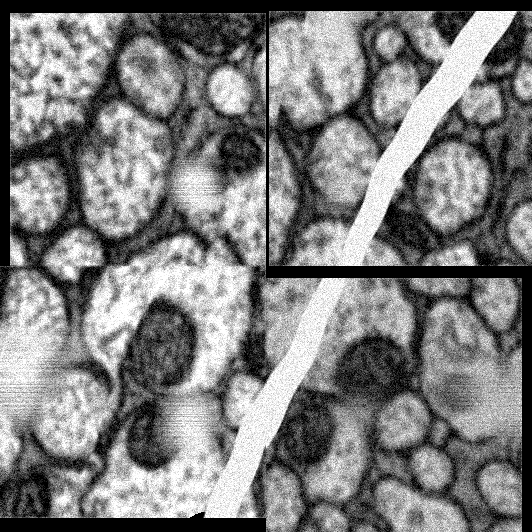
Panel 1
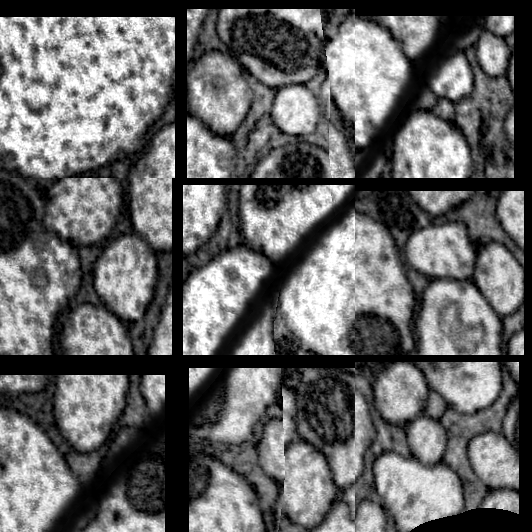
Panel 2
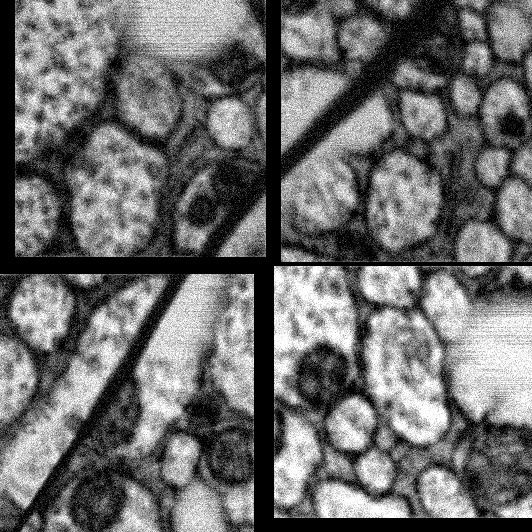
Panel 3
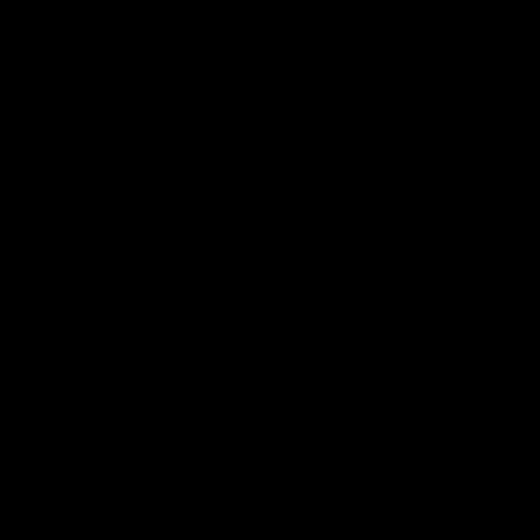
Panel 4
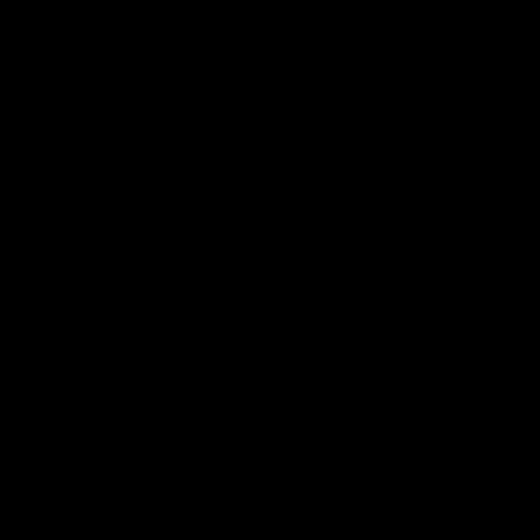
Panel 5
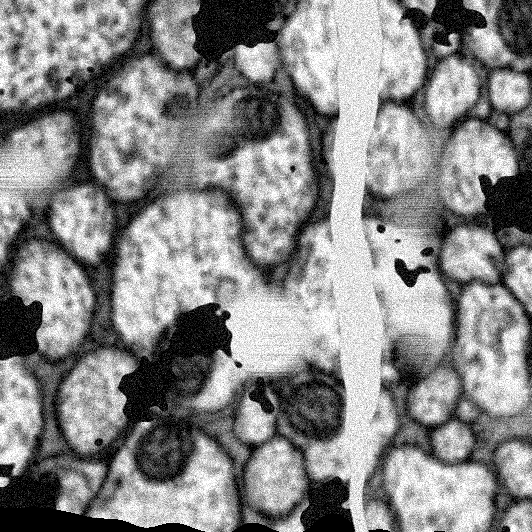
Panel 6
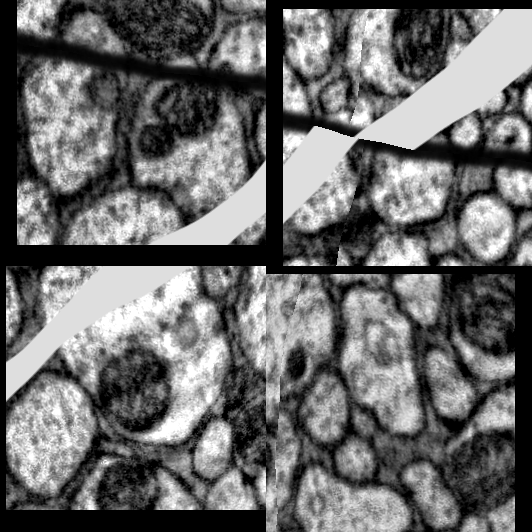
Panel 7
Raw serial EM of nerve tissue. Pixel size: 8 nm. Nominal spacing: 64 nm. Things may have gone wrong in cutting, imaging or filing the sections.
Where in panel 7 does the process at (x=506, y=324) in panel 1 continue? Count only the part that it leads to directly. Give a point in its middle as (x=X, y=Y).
(x=418, y=283)

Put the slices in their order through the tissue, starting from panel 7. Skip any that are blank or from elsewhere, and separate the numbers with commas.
7, 6, 3, 2, 1

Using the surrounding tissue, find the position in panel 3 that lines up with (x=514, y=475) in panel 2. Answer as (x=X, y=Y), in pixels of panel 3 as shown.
(x=465, y=513)

